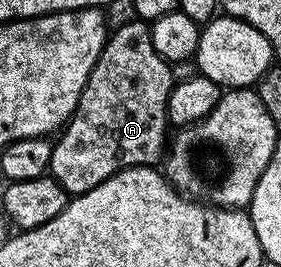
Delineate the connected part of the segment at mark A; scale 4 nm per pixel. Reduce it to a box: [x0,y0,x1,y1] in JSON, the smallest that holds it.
[48,20,176,193]

